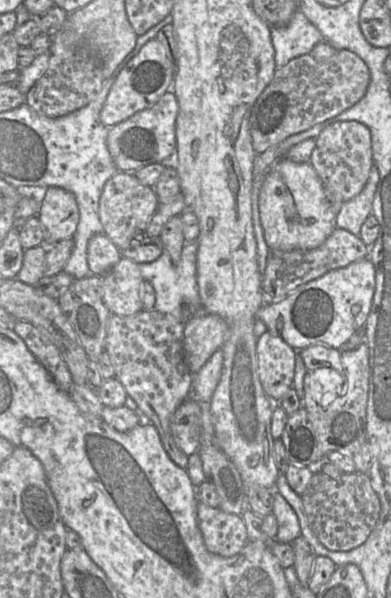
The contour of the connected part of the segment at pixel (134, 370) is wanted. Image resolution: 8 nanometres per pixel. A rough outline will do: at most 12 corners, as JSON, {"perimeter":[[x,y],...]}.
{"perimeter":[[111,314],[115,378],[186,469],[170,421],[191,396],[184,323]]}

